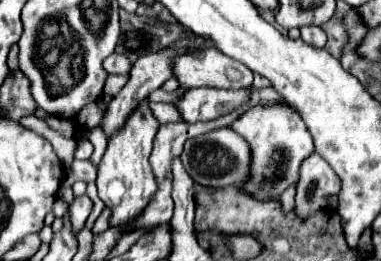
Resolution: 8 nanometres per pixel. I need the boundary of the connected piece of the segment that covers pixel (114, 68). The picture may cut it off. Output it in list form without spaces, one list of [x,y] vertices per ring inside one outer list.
[[[112,53],[106,61],[104,61],[104,69],[112,75],[128,75],[130,73],[130,67],[132,63],[128,61],[128,57],[124,55],[118,55],[118,53]]]

